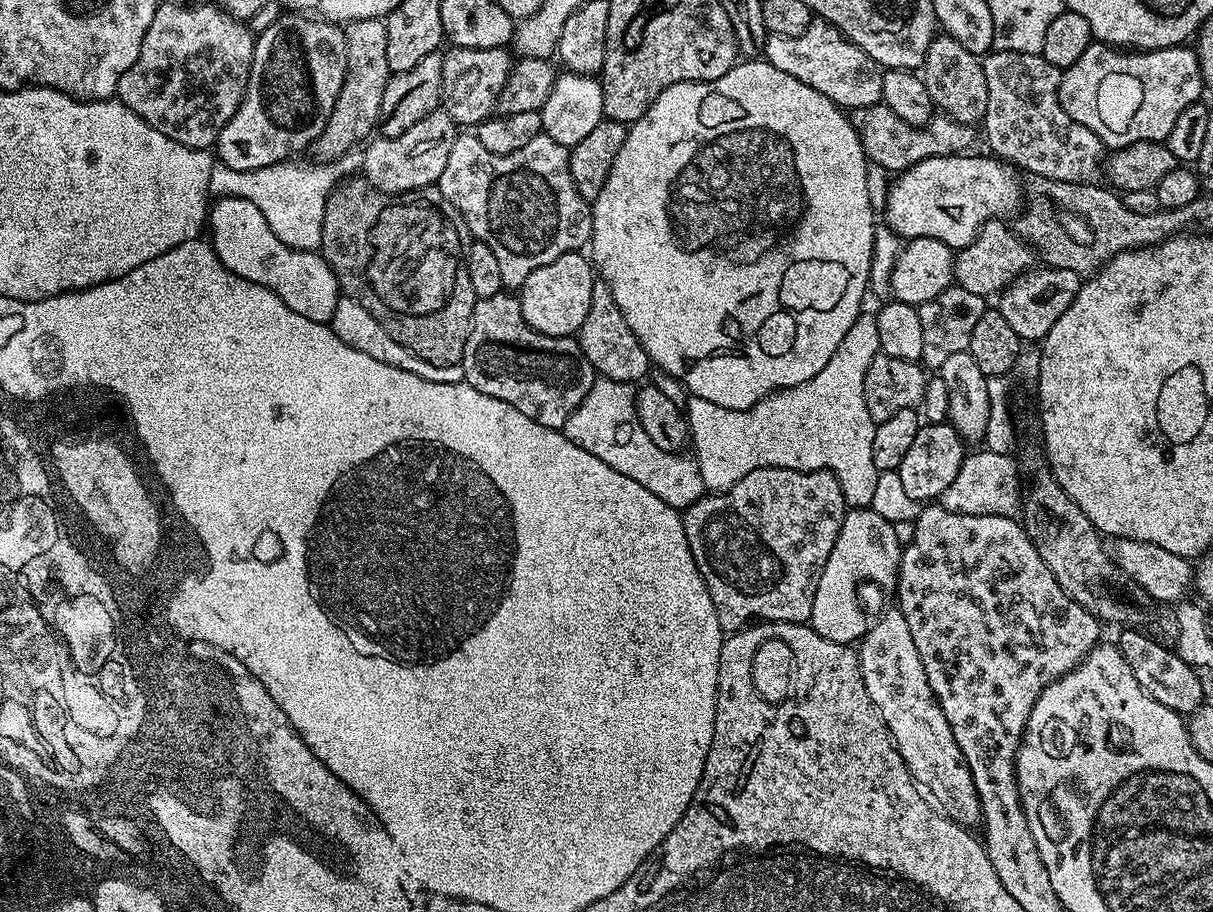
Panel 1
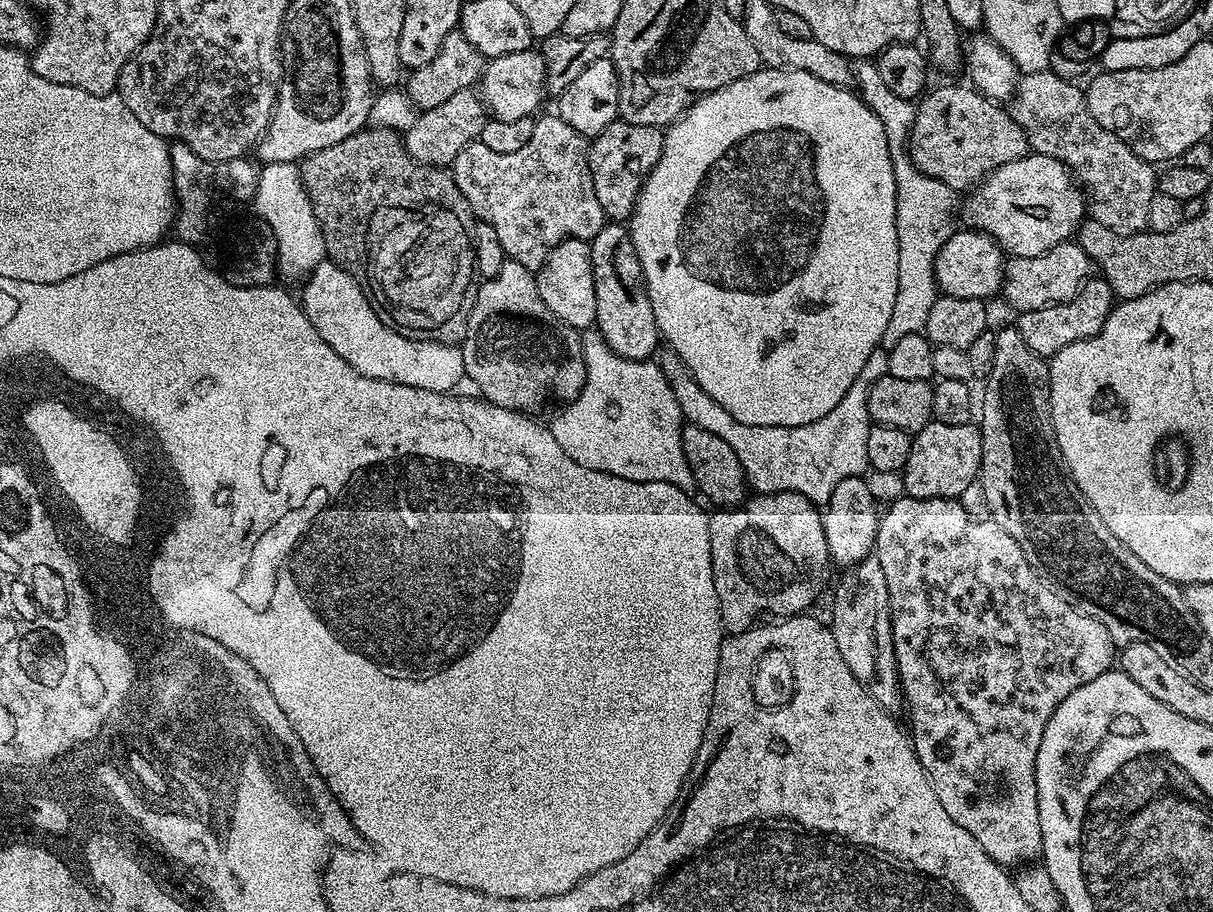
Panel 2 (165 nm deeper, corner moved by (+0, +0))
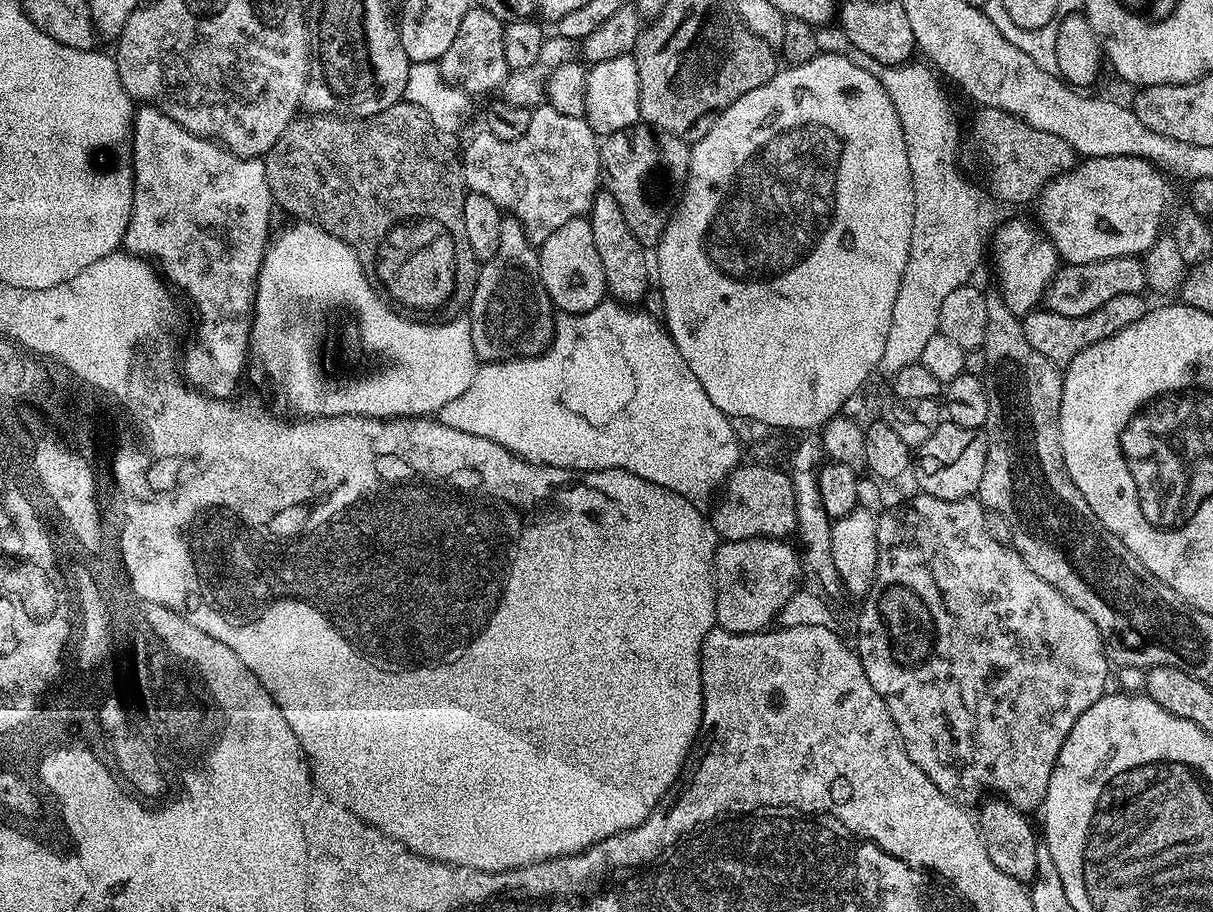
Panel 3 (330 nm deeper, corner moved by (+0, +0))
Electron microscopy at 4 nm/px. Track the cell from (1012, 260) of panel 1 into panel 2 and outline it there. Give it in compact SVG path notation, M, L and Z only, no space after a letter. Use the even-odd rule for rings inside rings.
M1078 242L1054 246L1046 254L1034 258L1021 256L1009 259L1004 266L1002 296L1008 299L1013 313L1042 310L1046 306L1068 304L1079 294L1081 286L1093 275L1094 265Z

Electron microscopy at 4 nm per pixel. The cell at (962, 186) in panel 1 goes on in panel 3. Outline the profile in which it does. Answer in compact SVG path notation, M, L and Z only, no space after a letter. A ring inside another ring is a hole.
M1093 156L1077 163L1070 171L1055 176L1044 187L1034 204L1035 219L1064 264L1089 264L1119 256L1139 257L1150 246L1154 246L1162 235L1160 227L1172 204L1171 182L1173 183L1149 160L1133 156Z

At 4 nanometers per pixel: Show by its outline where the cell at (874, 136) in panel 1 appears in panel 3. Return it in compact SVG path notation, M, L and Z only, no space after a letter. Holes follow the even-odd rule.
M981 107L979 111L972 124L972 136L988 163L988 180L998 199L1008 204L1031 205L1055 176L1070 171L1077 163L1076 151L1058 134L1034 130L1025 120L997 108Z

